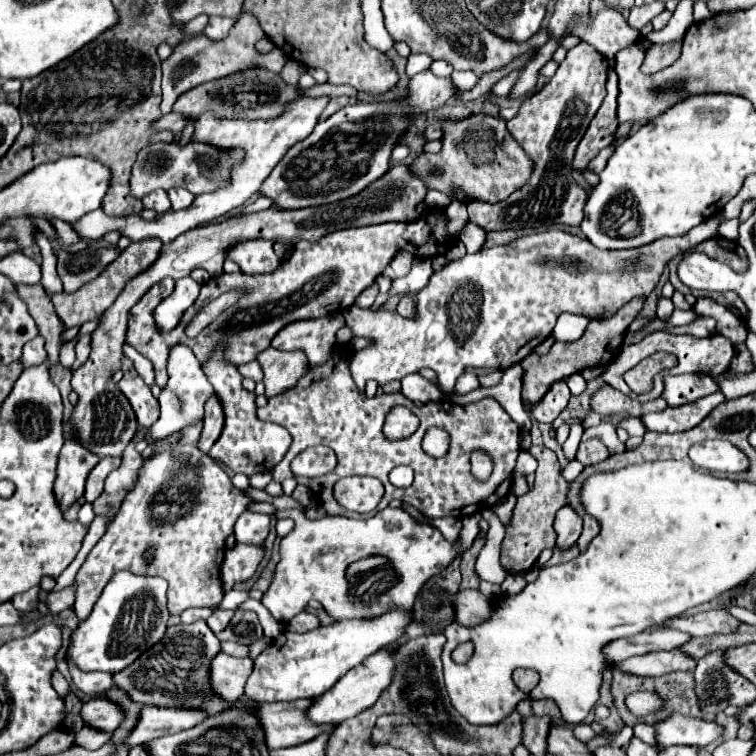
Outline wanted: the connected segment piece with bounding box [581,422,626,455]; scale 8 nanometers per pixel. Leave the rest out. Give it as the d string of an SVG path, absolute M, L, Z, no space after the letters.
M603 422L598 426L586 429L582 434L582 441L598 438L607 447L609 453L619 454L626 450L616 433L616 428L609 422Z

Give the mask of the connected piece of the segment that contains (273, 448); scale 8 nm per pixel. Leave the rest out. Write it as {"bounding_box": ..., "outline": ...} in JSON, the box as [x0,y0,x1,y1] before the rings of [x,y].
{"bounding_box":[202,343,290,475],"outline":[[[218,343],[212,347],[212,353],[208,361],[202,363],[202,369],[212,383],[214,391],[218,393],[222,405],[224,405],[224,415],[226,415],[226,425],[216,441],[216,445],[210,449],[210,457],[214,461],[222,461],[226,467],[230,467],[234,473],[244,473],[244,475],[254,475],[254,473],[264,473],[272,471],[286,455],[290,449],[290,433],[282,427],[264,427],[264,421],[254,421],[254,393],[248,393],[242,389],[242,379],[238,377],[238,365],[230,363],[224,353],[226,345]]]}

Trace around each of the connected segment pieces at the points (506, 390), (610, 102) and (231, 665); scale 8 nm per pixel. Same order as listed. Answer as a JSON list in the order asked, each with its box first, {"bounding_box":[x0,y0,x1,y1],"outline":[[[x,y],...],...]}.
[{"bounding_box":[444,363,532,433],"outline":[[[516,363],[508,369],[504,369],[504,375],[502,375],[502,381],[496,385],[496,387],[490,387],[490,389],[484,389],[484,387],[478,387],[466,395],[456,395],[456,393],[444,393],[444,397],[452,403],[458,403],[458,405],[468,405],[472,401],[480,401],[484,397],[498,397],[504,401],[504,407],[506,411],[510,413],[510,417],[520,425],[520,429],[526,433],[530,431],[532,422],[528,413],[524,411],[524,405],[522,405],[522,397],[520,397],[520,389],[522,389],[522,365]]]},{"bounding_box":[572,71,618,169],"outline":[[[614,71],[608,73],[608,83],[606,83],[606,99],[602,107],[598,109],[596,117],[592,119],[590,127],[586,129],[582,141],[578,143],[572,169],[586,169],[586,165],[600,153],[600,149],[608,147],[616,139],[616,129],[618,129],[618,117],[616,117],[616,99],[618,99],[618,77]]]},{"bounding_box":[208,653,252,701],"outline":[[[218,653],[210,663],[208,683],[222,701],[236,701],[244,695],[244,683],[250,673],[252,661],[248,657],[238,659]]]}]

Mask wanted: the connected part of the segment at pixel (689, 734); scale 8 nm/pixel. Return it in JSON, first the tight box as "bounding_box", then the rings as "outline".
{"bounding_box":[656,713,722,749],"outline":[[[674,713],[664,723],[656,725],[656,737],[660,737],[660,745],[688,745],[702,749],[714,739],[722,735],[722,727],[704,719],[694,719],[688,715]]]}

